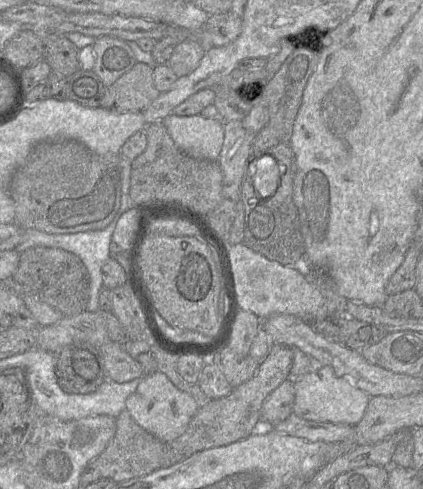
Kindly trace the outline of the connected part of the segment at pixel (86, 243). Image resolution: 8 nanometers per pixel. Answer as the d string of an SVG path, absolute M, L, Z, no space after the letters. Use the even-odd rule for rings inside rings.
M113 221L103 230L74 234L49 234L36 229L22 229L21 242L15 250L21 252L31 247L60 248L78 256L85 265L90 279L90 293L86 311L95 312L99 310L99 292L104 288L101 269L103 264L110 258L110 243L115 226L116 221Z

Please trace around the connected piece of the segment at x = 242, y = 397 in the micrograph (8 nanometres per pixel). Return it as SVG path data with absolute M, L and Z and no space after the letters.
M272 345L265 359L259 363L256 374L250 380L233 388L229 395L210 400L199 407L185 432L167 444L163 467L181 462L196 452L240 441L256 432L260 428L260 412L264 401L283 381L290 378L292 361L291 347Z

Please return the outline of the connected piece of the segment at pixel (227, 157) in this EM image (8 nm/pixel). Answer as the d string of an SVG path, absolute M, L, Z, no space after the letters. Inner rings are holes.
M222 121L224 142L218 158L221 168L222 197L233 201L240 199L247 161L252 158L255 135L246 130L241 121Z

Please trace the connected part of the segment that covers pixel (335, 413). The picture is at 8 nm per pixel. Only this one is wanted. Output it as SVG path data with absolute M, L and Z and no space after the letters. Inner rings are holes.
M323 365L313 372L295 378L294 387L295 399L292 412L303 419L317 422L355 426L361 421L370 399L350 381L336 375L330 367Z

